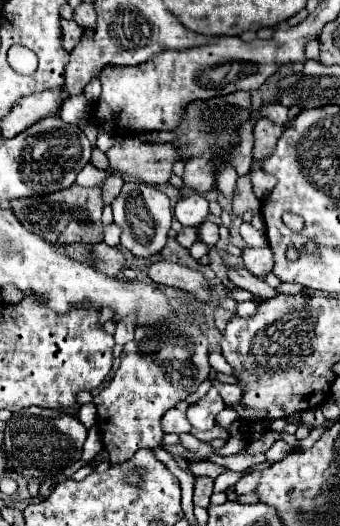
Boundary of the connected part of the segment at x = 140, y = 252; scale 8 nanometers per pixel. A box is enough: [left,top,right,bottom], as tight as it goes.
[112,183,172,259]

